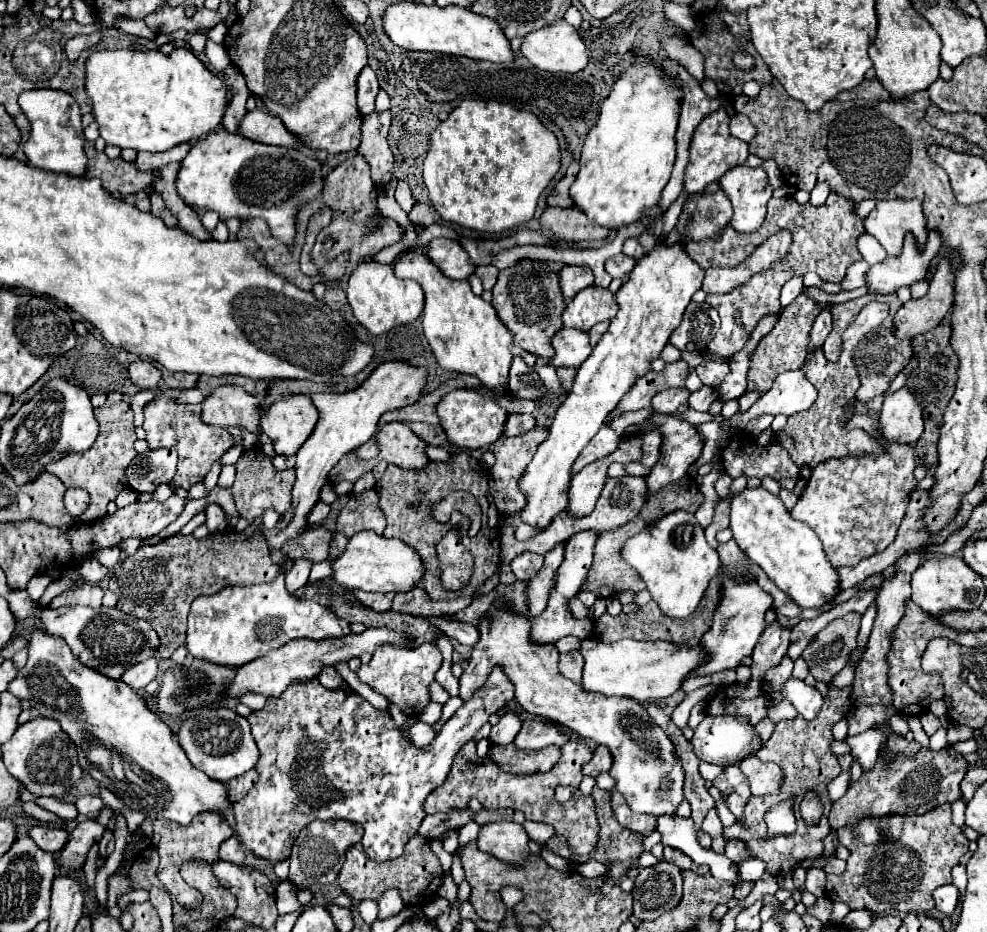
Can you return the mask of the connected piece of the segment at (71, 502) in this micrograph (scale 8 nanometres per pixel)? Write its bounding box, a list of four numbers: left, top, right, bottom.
[63,488,89,518]

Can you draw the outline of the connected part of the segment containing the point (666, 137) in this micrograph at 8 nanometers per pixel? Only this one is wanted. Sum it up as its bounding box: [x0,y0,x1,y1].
[569,62,681,232]

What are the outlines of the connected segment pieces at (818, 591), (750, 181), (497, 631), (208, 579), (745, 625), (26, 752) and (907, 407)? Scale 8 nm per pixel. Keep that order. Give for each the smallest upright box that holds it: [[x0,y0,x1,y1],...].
[[729,488,839,608],[719,166,773,234],[459,612,683,816],[109,532,293,658],[689,574,773,676],[1,718,81,798],[879,386,923,446]]

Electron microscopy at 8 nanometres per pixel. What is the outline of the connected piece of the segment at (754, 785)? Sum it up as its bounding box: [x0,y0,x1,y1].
[739,756,783,796]

